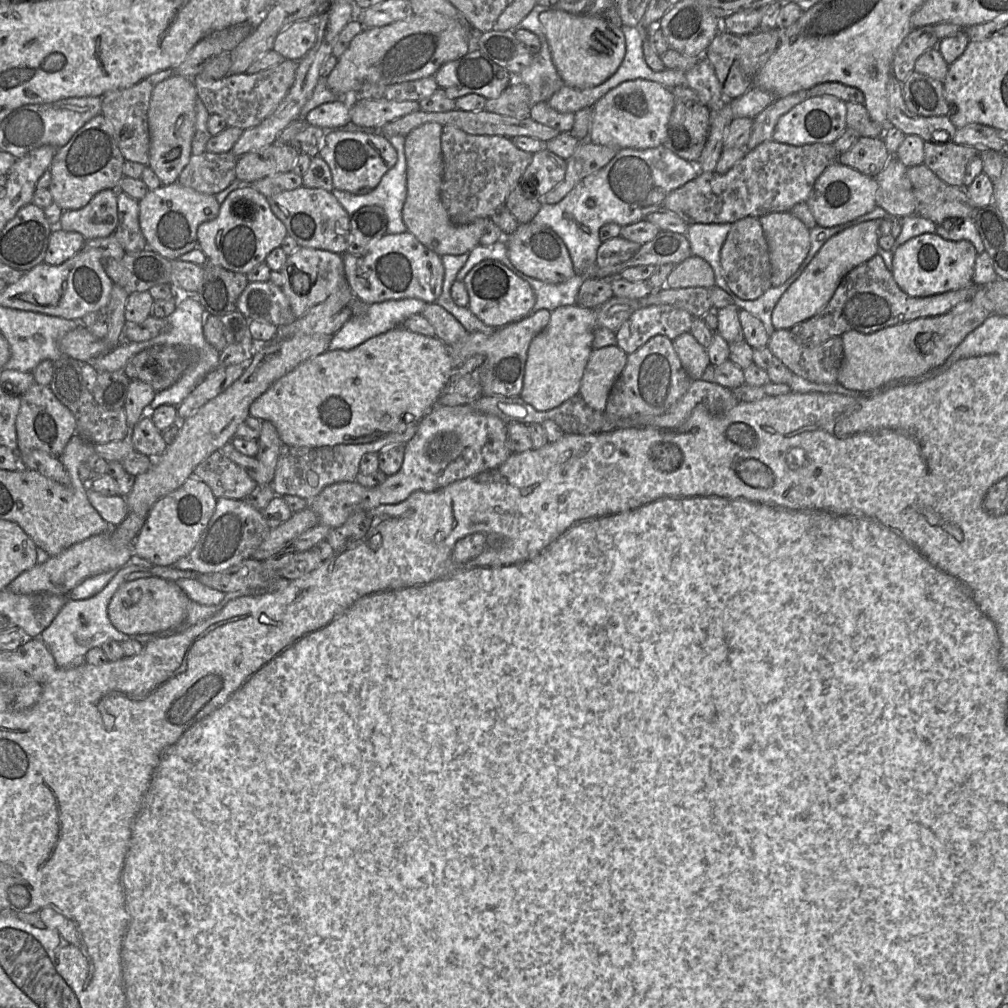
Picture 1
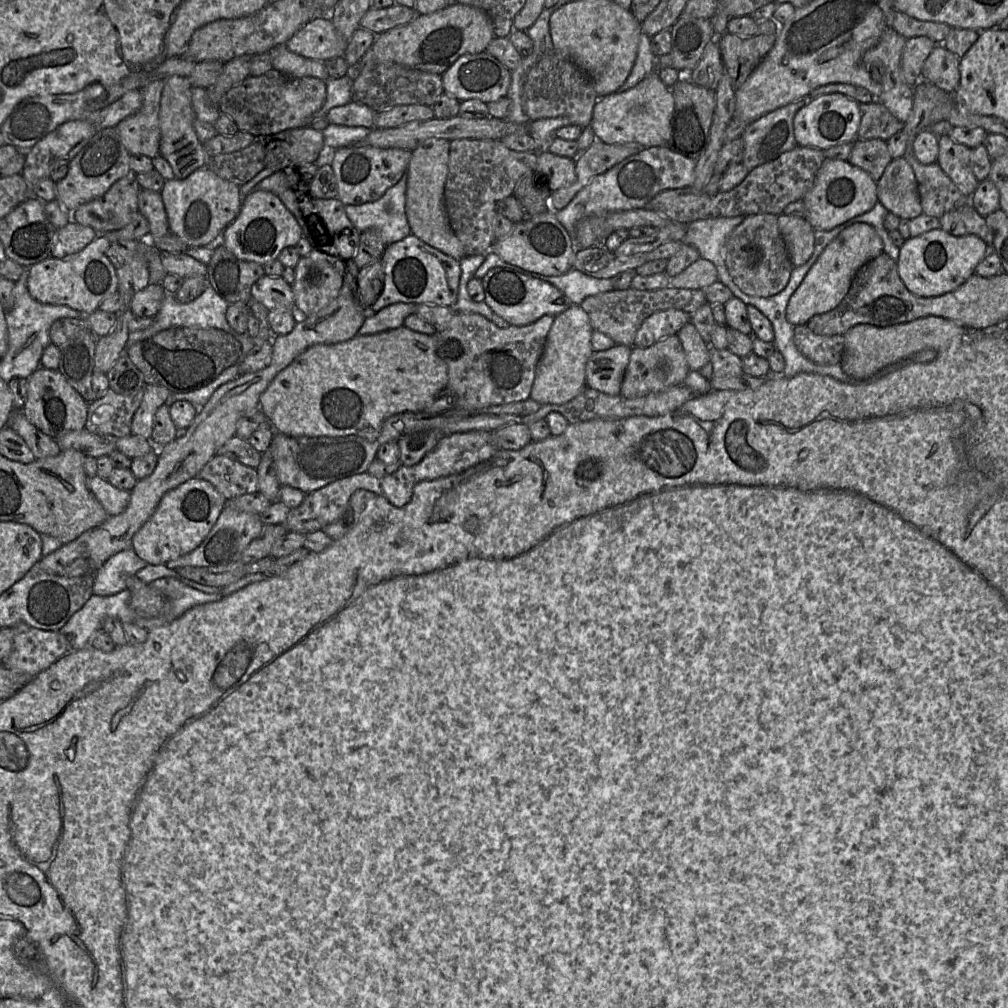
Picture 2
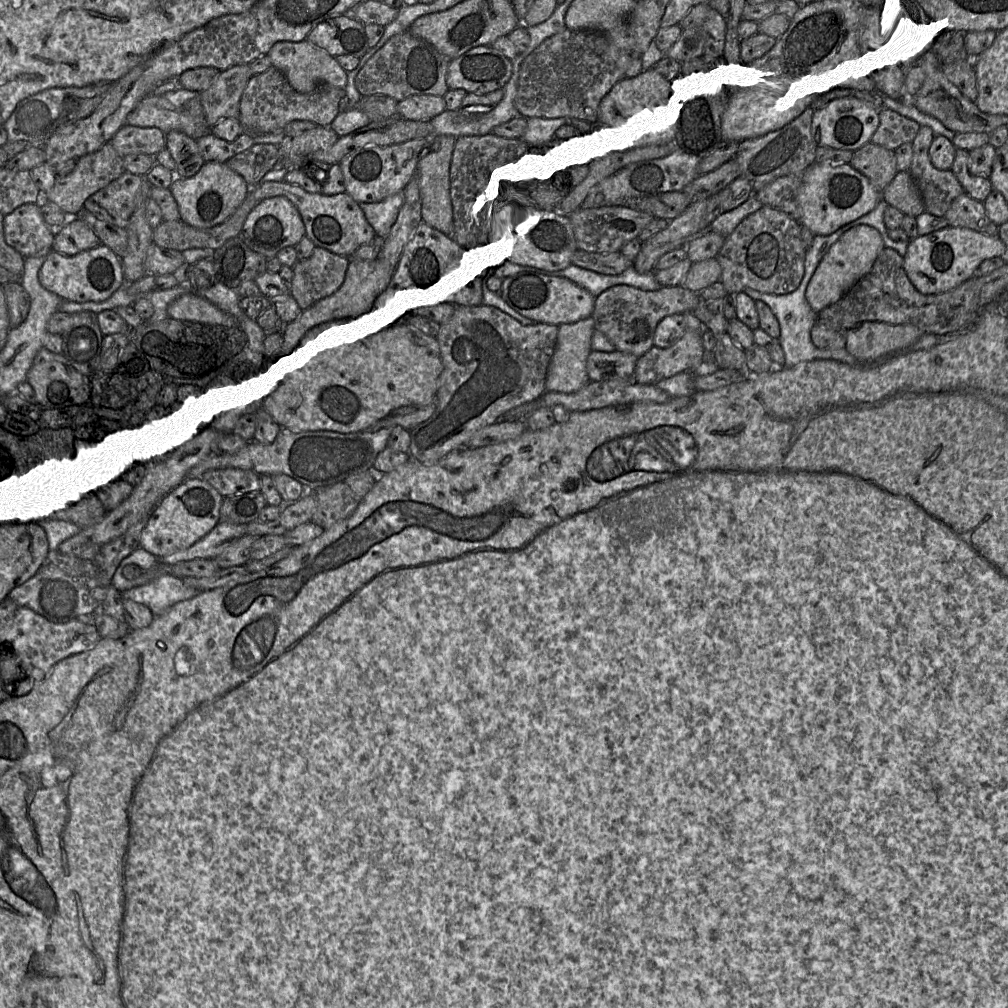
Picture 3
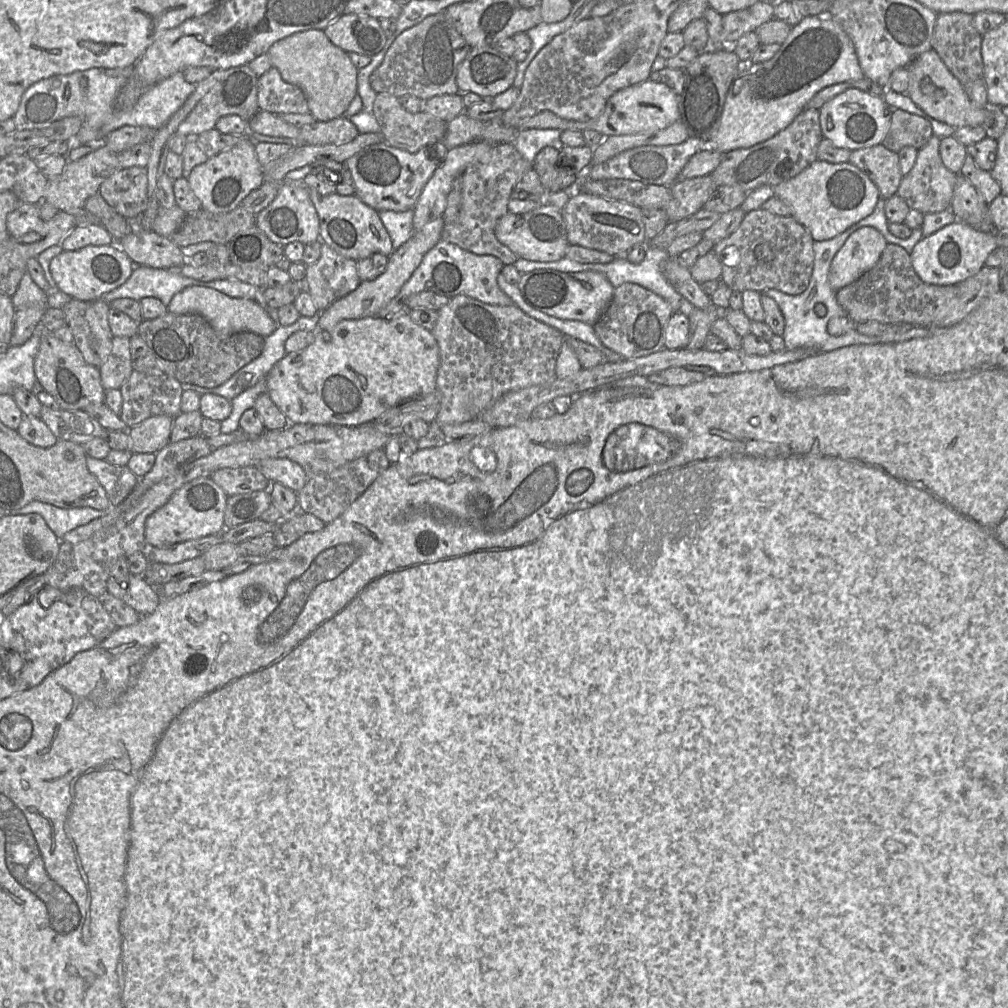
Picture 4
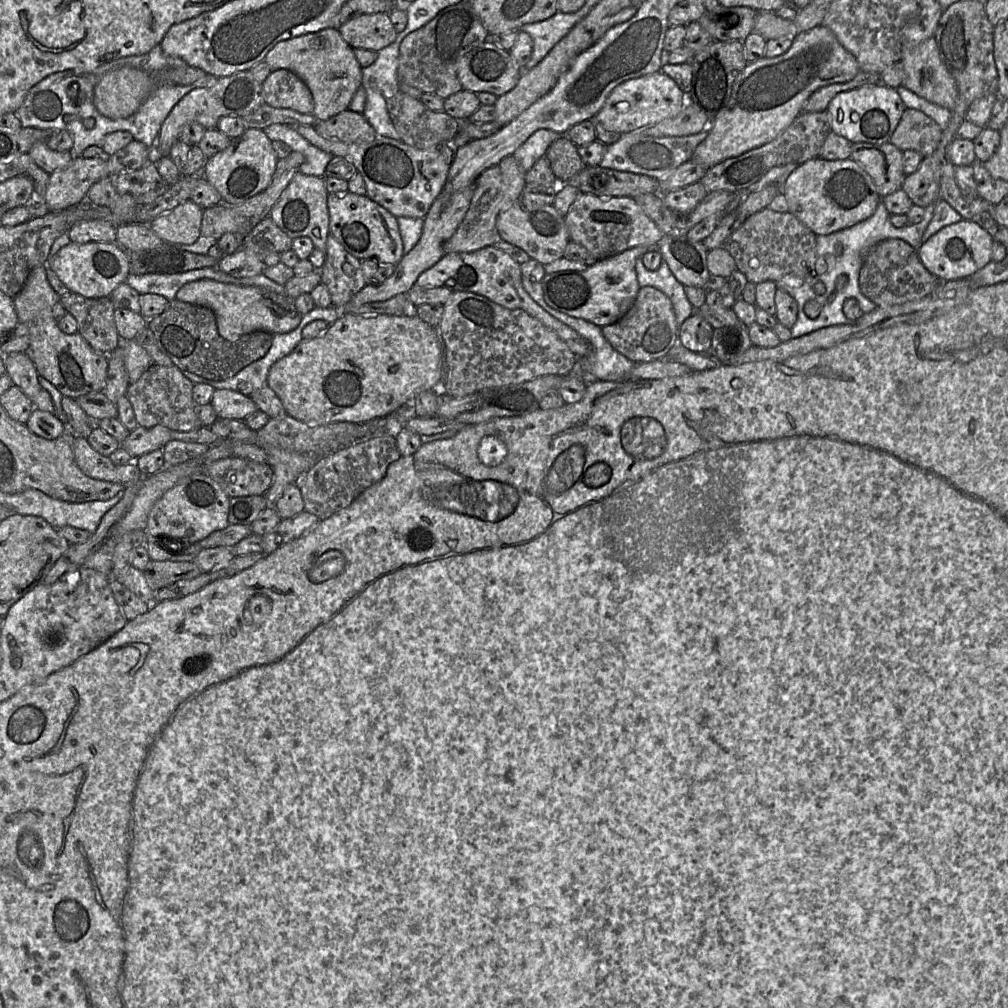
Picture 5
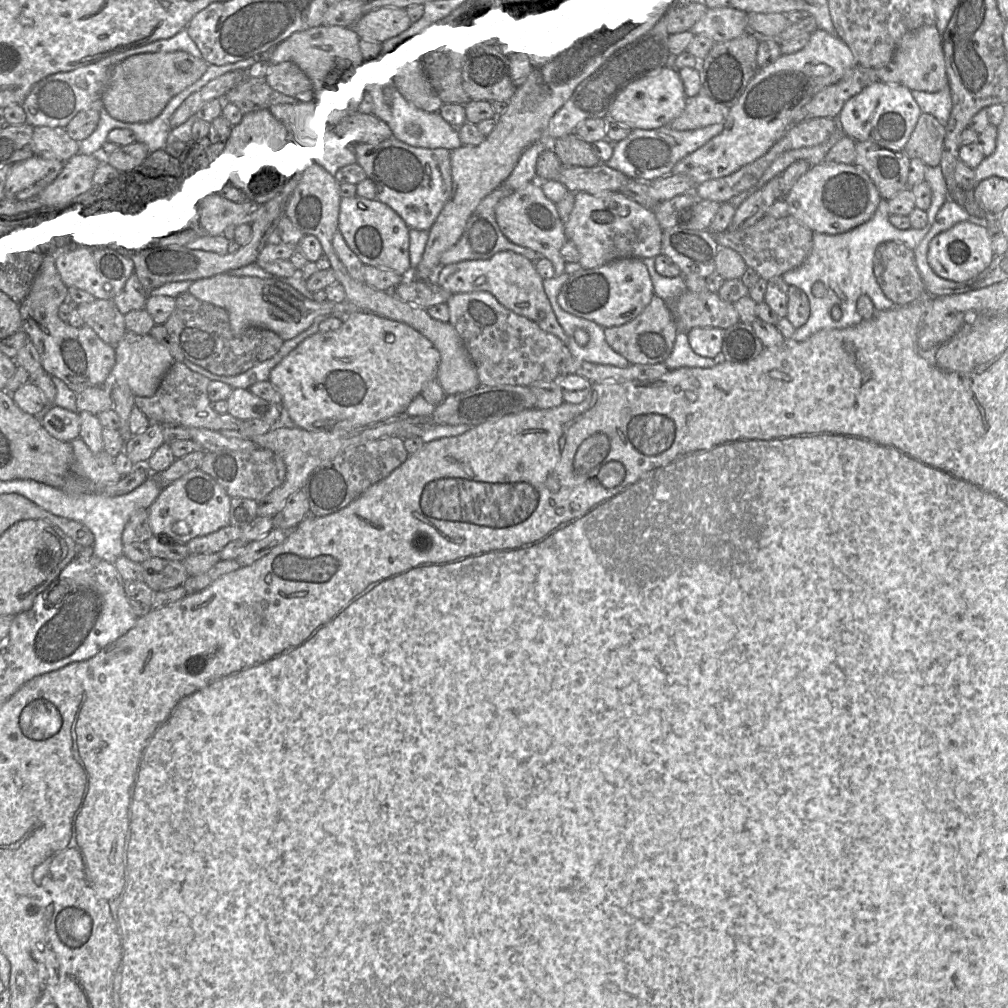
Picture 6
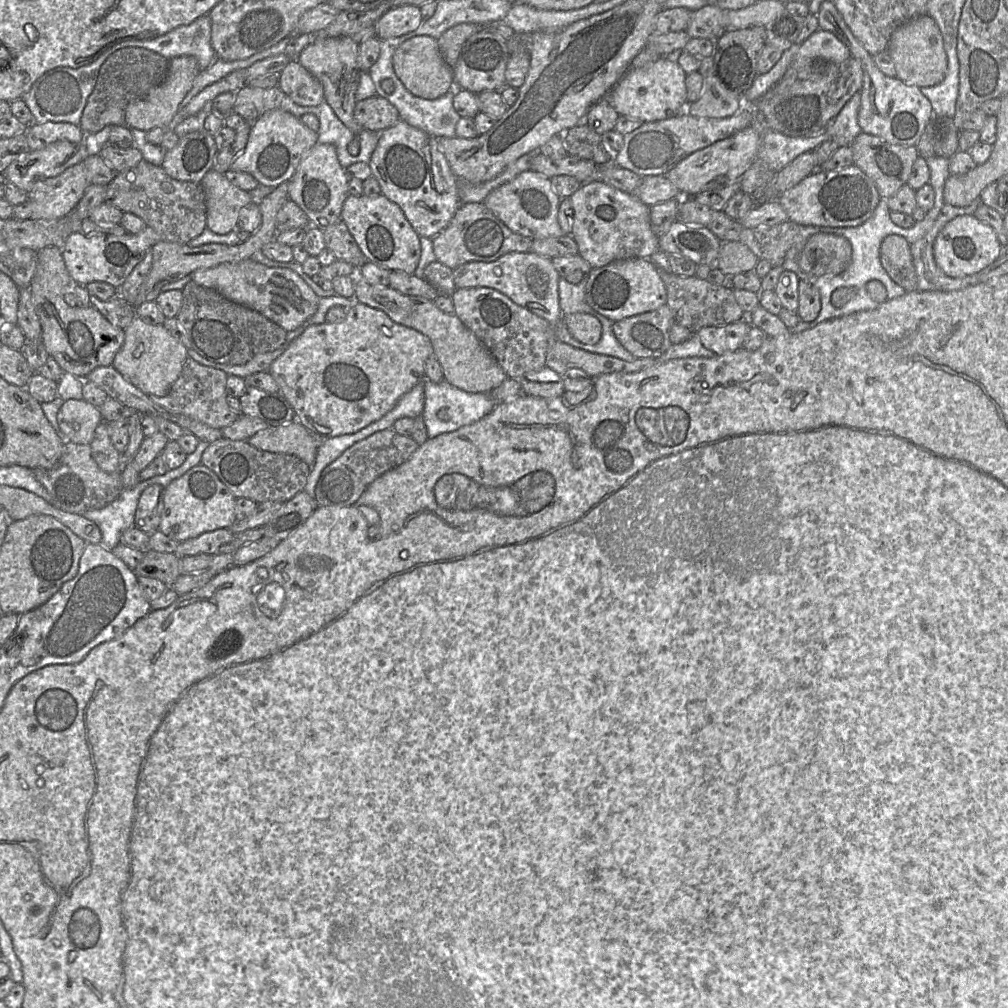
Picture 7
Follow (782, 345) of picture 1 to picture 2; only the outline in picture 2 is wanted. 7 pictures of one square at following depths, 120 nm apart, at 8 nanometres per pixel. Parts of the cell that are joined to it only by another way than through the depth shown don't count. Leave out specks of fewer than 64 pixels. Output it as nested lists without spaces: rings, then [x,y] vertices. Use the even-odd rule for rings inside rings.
[[[806,324],[795,326],[794,342],[798,350],[819,365],[836,365],[844,351],[844,335],[817,335]]]

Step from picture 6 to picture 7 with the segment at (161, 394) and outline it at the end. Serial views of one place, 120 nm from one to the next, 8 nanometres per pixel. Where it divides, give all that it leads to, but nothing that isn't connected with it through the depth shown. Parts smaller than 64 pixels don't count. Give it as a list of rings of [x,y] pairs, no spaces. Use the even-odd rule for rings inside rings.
[[[189,357],[167,395],[149,395],[151,401],[171,413],[183,414],[213,428],[222,429],[236,421],[243,413],[234,411],[227,404],[226,382],[228,374],[220,369],[202,365]]]

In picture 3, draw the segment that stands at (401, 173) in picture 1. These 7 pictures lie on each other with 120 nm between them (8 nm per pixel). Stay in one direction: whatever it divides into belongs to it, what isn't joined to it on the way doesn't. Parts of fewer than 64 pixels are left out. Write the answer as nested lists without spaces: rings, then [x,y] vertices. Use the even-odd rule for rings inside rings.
[[[402,192],[378,203],[359,204],[382,247],[387,238],[390,237],[404,202],[405,196]]]

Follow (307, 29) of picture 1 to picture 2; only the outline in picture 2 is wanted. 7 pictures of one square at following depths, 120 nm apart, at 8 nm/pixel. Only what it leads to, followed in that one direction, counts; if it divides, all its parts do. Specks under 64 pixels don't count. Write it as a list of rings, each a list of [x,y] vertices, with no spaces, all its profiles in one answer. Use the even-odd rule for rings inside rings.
[[[322,14],[304,24],[285,45],[300,55],[327,61],[344,56],[348,41],[338,33],[330,14]]]

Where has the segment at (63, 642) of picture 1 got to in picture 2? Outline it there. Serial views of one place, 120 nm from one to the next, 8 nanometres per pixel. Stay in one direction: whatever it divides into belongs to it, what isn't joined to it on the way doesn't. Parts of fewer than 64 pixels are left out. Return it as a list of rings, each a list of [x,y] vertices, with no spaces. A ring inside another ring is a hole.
[[[128,589],[109,596],[92,595],[60,629],[68,637],[72,650],[87,647],[93,635],[102,629],[102,623],[107,617],[116,618],[122,624],[135,624],[140,616],[130,607],[130,596]]]

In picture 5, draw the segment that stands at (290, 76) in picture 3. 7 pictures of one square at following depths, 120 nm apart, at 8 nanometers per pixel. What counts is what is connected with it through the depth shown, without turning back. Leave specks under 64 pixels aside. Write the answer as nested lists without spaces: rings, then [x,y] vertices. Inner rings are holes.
[[[326,28],[278,42],[264,61],[271,71],[285,69],[296,74],[309,88],[313,101],[313,115],[317,121],[325,121],[345,110],[361,86],[361,66],[353,48],[342,38],[338,29]]]

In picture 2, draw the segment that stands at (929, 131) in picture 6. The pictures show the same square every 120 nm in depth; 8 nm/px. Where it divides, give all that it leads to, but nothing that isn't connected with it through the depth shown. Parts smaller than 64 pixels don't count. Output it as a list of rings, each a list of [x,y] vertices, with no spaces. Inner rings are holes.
[[[881,102],[859,104],[861,120],[857,139],[881,139],[887,141],[903,130],[905,123],[895,118]]]

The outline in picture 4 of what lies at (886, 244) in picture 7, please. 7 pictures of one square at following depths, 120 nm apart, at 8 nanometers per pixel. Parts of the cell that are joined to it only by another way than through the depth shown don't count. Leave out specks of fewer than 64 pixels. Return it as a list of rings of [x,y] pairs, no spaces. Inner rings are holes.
[[[887,243],[878,262],[856,281],[838,290],[836,299],[855,324],[877,321],[885,325],[933,328],[938,307],[955,295],[955,285],[939,286],[923,282],[912,267],[910,254],[899,245]]]

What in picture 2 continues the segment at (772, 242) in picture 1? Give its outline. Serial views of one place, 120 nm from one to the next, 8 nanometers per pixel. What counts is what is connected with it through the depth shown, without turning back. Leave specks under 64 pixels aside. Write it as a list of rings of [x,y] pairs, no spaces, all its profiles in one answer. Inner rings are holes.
[[[778,215],[778,228],[793,267],[806,263],[814,250],[814,228],[805,219]]]

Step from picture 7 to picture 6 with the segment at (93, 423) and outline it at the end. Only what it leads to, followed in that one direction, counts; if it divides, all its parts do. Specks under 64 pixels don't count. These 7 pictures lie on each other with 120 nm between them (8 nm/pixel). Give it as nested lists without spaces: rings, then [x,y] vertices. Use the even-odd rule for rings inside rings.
[[[53,405],[43,416],[39,417],[43,427],[51,436],[67,442],[79,438],[79,411],[70,411]]]

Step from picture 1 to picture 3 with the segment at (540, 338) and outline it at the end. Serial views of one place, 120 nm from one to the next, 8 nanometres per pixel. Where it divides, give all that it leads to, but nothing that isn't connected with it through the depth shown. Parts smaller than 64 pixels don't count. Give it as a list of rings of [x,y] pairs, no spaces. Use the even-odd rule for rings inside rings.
[[[591,316],[558,327],[557,343],[546,376],[546,391],[569,394],[580,390],[590,381],[587,375],[586,363],[592,351],[591,339],[594,330],[594,321]]]

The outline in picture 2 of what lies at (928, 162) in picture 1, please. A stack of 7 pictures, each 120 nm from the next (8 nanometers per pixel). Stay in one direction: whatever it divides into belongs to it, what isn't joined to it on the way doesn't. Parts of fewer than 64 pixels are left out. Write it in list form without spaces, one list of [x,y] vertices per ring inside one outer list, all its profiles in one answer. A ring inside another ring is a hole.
[[[948,136],[938,137],[936,163],[965,195],[971,196],[979,184],[971,168],[971,149]]]

